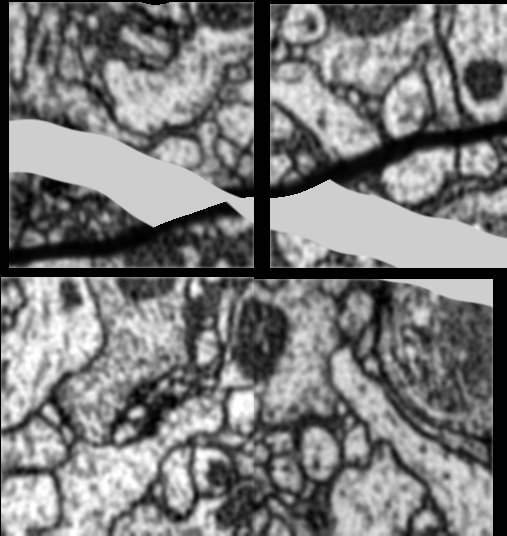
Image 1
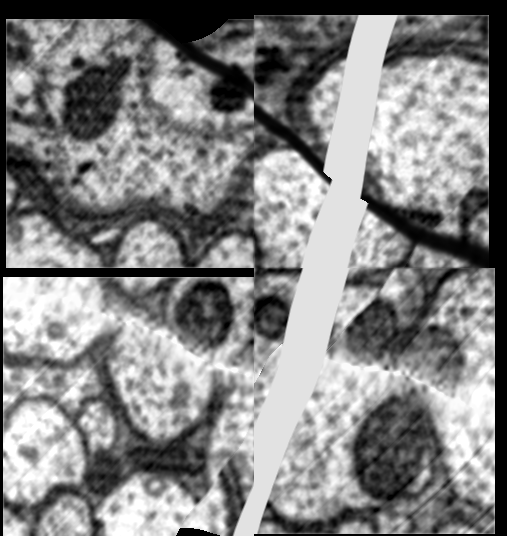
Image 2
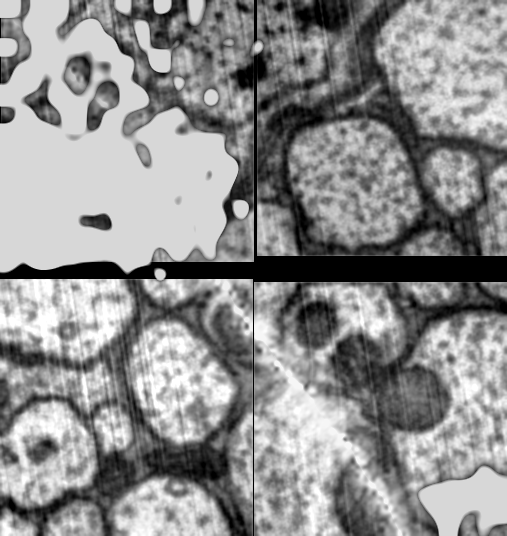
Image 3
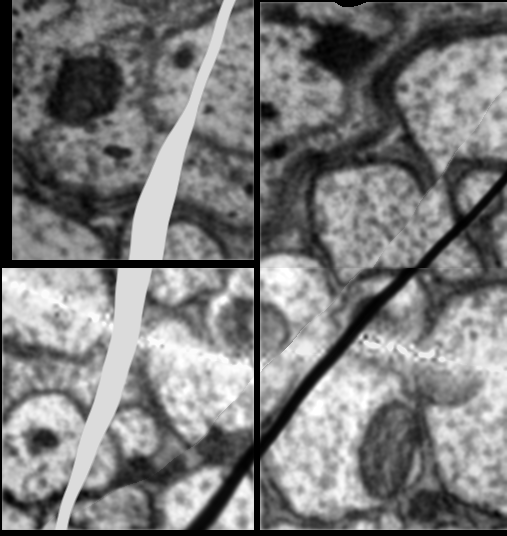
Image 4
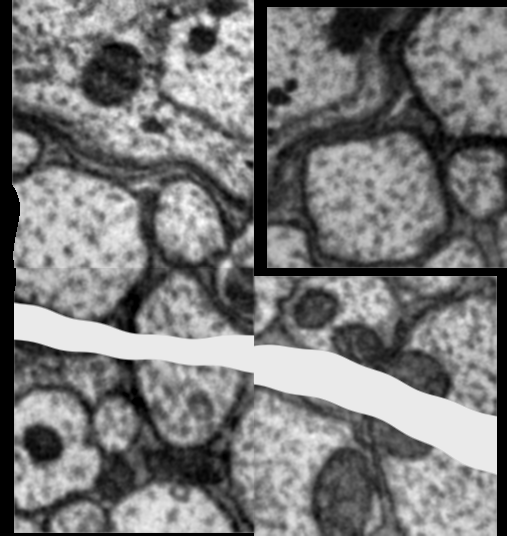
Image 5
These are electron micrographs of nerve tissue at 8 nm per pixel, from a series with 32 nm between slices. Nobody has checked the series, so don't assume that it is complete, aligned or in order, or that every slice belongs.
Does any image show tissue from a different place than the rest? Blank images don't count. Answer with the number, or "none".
1

